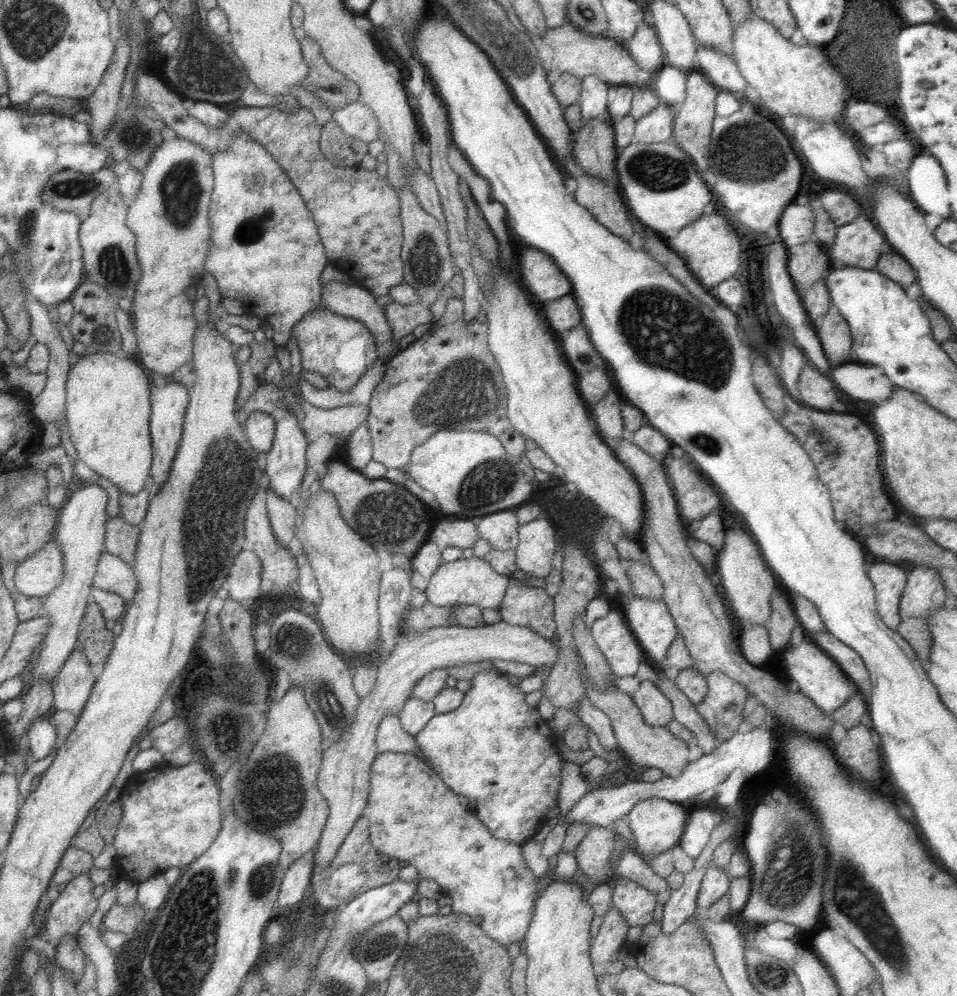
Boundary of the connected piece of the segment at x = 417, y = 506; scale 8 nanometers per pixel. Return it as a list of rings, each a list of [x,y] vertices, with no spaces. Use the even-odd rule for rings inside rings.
[[[327,462],[327,474],[315,480],[315,490],[333,494],[337,508],[341,510],[341,518],[347,522],[347,526],[351,526],[381,556],[403,554],[411,560],[415,552],[425,542],[429,542],[425,536],[429,532],[425,504],[419,502],[417,496],[409,494],[401,482],[389,482],[385,478],[369,480],[361,472],[351,470],[347,464]]]

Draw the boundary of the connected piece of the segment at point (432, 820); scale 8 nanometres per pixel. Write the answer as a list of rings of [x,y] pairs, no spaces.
[[[381,752],[377,754],[369,774],[369,802],[365,816],[369,818],[369,840],[379,854],[399,860],[403,866],[413,866],[419,880],[433,880],[443,892],[451,892],[453,914],[481,918],[483,932],[499,942],[503,948],[525,940],[529,930],[535,900],[537,900],[537,878],[529,872],[523,860],[523,850],[517,844],[497,840],[491,836],[487,826],[479,820],[479,810],[465,798],[447,788],[441,776],[429,762],[423,762],[415,754]]]

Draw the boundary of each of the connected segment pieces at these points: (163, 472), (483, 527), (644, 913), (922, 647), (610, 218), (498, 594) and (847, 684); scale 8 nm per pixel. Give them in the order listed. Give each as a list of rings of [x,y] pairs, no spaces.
[[[167,382],[165,388],[155,388],[153,384],[149,386],[151,392],[151,418],[149,418],[149,434],[151,434],[151,448],[153,448],[153,458],[151,458],[151,468],[149,468],[149,478],[157,484],[157,492],[161,484],[165,484],[173,458],[179,450],[181,444],[181,432],[183,432],[183,418],[187,412],[189,404],[189,390],[185,390],[185,384],[173,384]]]
[[[505,510],[505,512],[497,512],[497,514],[487,514],[487,516],[479,518],[475,522],[475,526],[477,526],[479,538],[487,540],[487,544],[493,550],[515,550],[519,546],[519,526],[517,526],[513,510]]]
[[[619,878],[613,886],[611,908],[625,920],[629,926],[649,926],[653,922],[653,910],[657,902],[647,888],[633,884],[631,880]]]
[[[907,618],[907,620],[901,620],[899,626],[895,628],[897,634],[901,634],[901,638],[909,642],[917,658],[923,662],[929,662],[931,648],[933,648],[933,634],[927,624],[929,624],[927,618]]]
[[[591,118],[589,122],[583,122],[583,128],[575,132],[573,138],[573,156],[575,162],[581,166],[581,176],[575,178],[577,190],[575,190],[575,202],[581,204],[601,226],[605,226],[611,234],[623,238],[629,242],[631,234],[635,230],[645,228],[641,222],[637,222],[621,198],[621,186],[617,184],[615,176],[615,160],[617,160],[617,146],[615,146],[615,132],[611,128],[613,122]]]
[[[459,558],[455,562],[443,562],[435,574],[429,578],[429,584],[425,588],[427,602],[433,606],[457,606],[457,604],[467,604],[467,606],[479,606],[483,608],[493,608],[497,610],[501,606],[501,600],[505,596],[505,590],[509,586],[509,576],[497,574],[485,560],[481,558]]]
[[[805,638],[799,646],[787,644],[787,648],[777,656],[777,662],[781,668],[787,670],[787,682],[803,696],[807,696],[825,714],[833,714],[853,694],[859,692],[855,682],[851,682],[851,678],[833,662],[833,658],[829,658],[811,638]]]

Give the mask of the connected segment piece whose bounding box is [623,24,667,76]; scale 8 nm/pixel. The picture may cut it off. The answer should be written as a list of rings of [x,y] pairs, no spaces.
[[[645,24],[639,26],[639,30],[635,32],[635,36],[631,40],[623,42],[623,48],[627,50],[627,54],[637,62],[639,70],[649,72],[649,74],[657,74],[663,66],[665,66],[665,56],[663,50],[659,46],[657,40],[657,32],[655,28],[649,28]]]

